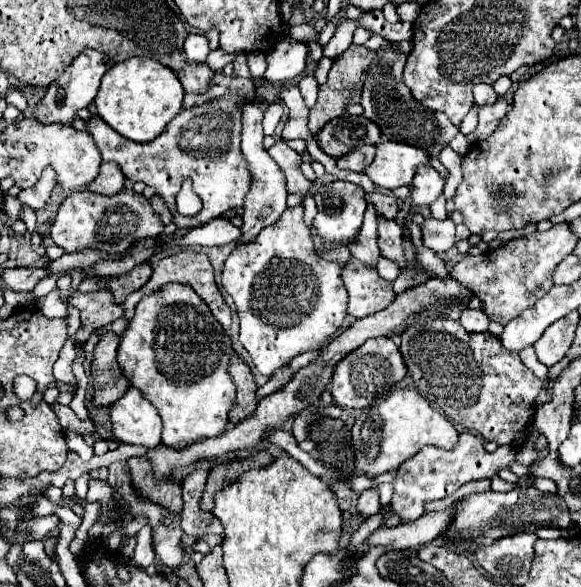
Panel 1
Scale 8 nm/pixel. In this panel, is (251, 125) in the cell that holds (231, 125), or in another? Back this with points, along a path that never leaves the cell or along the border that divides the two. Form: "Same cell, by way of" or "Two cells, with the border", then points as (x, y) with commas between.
Two cells, with the border (243, 205), (247, 191), (249, 191), (251, 186), (252, 175), (241, 149), (242, 119), (239, 105), (249, 101)

